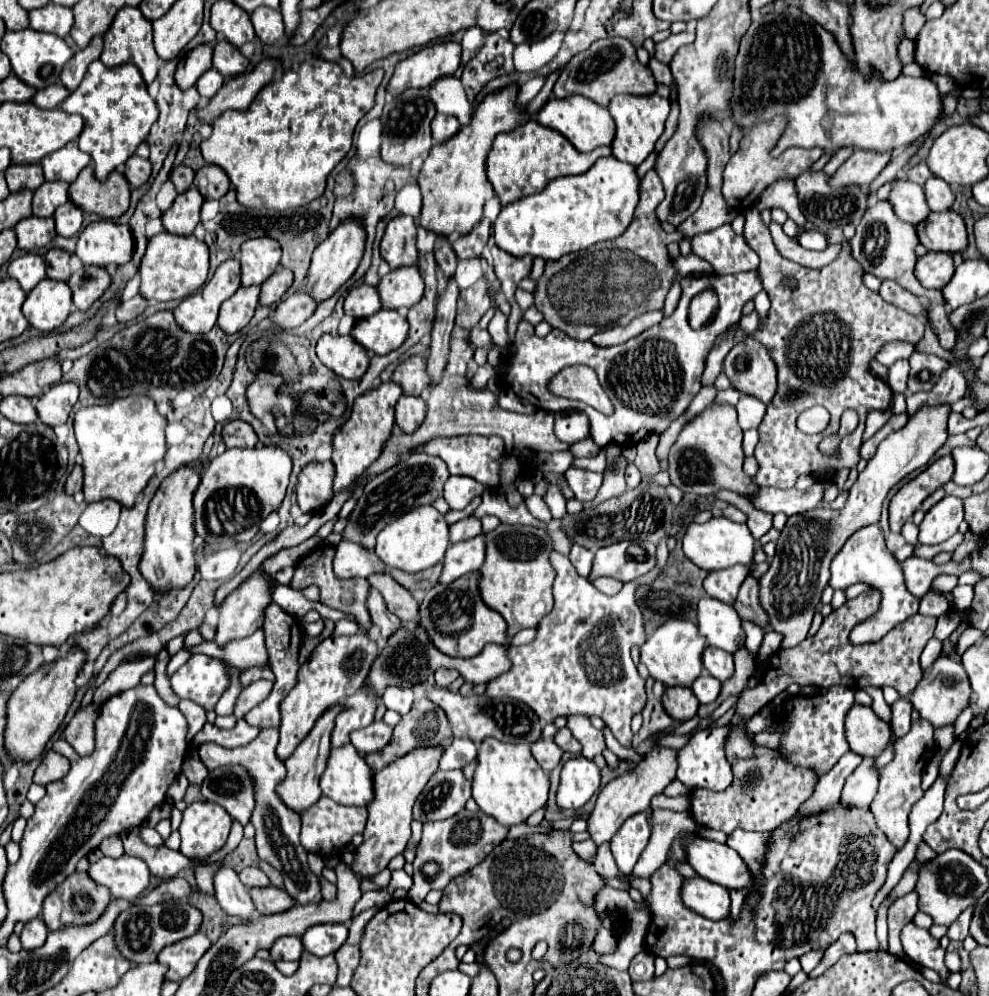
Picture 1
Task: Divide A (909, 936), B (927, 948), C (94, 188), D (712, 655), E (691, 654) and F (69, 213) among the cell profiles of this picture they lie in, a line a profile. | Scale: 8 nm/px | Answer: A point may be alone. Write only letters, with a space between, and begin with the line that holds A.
A B
C
D
E
F

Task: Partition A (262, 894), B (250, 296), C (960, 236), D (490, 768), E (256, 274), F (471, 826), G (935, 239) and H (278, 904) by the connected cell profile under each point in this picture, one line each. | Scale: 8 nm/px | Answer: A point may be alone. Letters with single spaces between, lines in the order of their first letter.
A H
B
C G
D
E
F

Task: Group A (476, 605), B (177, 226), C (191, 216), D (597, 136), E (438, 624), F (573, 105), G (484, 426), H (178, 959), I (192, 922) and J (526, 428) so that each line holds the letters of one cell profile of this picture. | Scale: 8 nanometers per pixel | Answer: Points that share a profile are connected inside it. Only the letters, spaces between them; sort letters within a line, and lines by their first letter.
A E
B C
D F
G J
H
I

